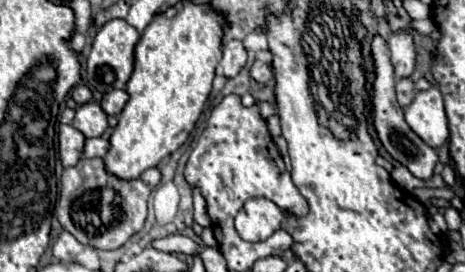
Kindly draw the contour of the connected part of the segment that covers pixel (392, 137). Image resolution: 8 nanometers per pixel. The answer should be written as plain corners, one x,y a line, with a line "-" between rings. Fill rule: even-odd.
376,33
372,37
372,61
374,61
374,69
376,69
376,77
372,83
374,89
374,97
372,97
372,121
374,121
374,129
376,135
380,139
380,143
384,145
384,149
404,167
408,167
408,171
418,177
428,181
434,173
434,165
438,163
438,157
434,153
432,147
428,147
404,121
404,111
402,107
396,103
396,93
394,93
394,69
390,63
390,51
388,51
388,43
386,39

